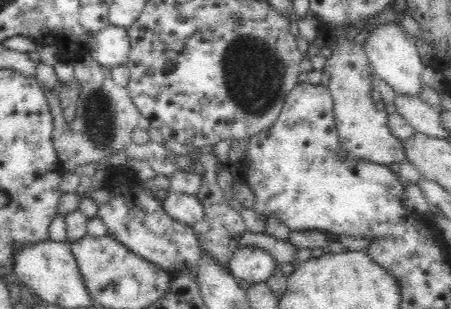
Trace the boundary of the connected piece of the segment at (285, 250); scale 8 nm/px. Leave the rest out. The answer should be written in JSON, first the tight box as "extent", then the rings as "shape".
{"extent":[237,229,298,266],"shape":[[[245,229],[243,235],[239,235],[239,245],[237,247],[239,246],[263,248],[265,251],[268,251],[279,266],[285,263],[293,266],[298,265],[294,262],[298,248],[291,245],[287,240],[277,239],[275,236],[267,233],[253,233]]]}

